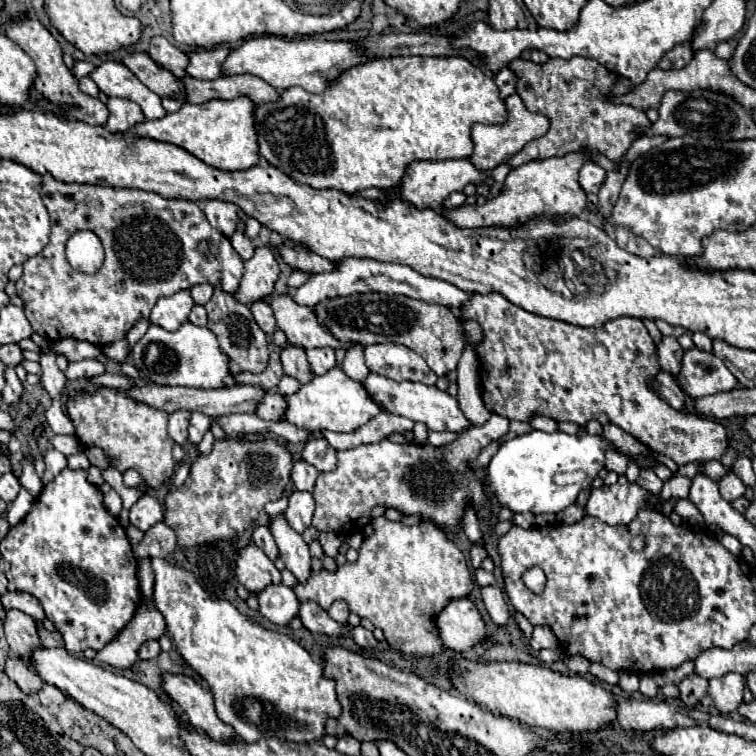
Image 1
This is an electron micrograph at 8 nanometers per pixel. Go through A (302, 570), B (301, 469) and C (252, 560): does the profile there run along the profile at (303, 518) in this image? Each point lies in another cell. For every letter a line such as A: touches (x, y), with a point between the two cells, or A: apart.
A: touches (289, 525)
B: touches (301, 490)
C: apart

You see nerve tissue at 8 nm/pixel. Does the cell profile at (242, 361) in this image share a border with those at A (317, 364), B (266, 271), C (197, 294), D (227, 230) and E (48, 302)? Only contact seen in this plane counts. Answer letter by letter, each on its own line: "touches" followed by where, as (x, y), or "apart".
A: apart
B: touches (240, 300)
C: touches (210, 297)
D: apart
E: touches (224, 290)

